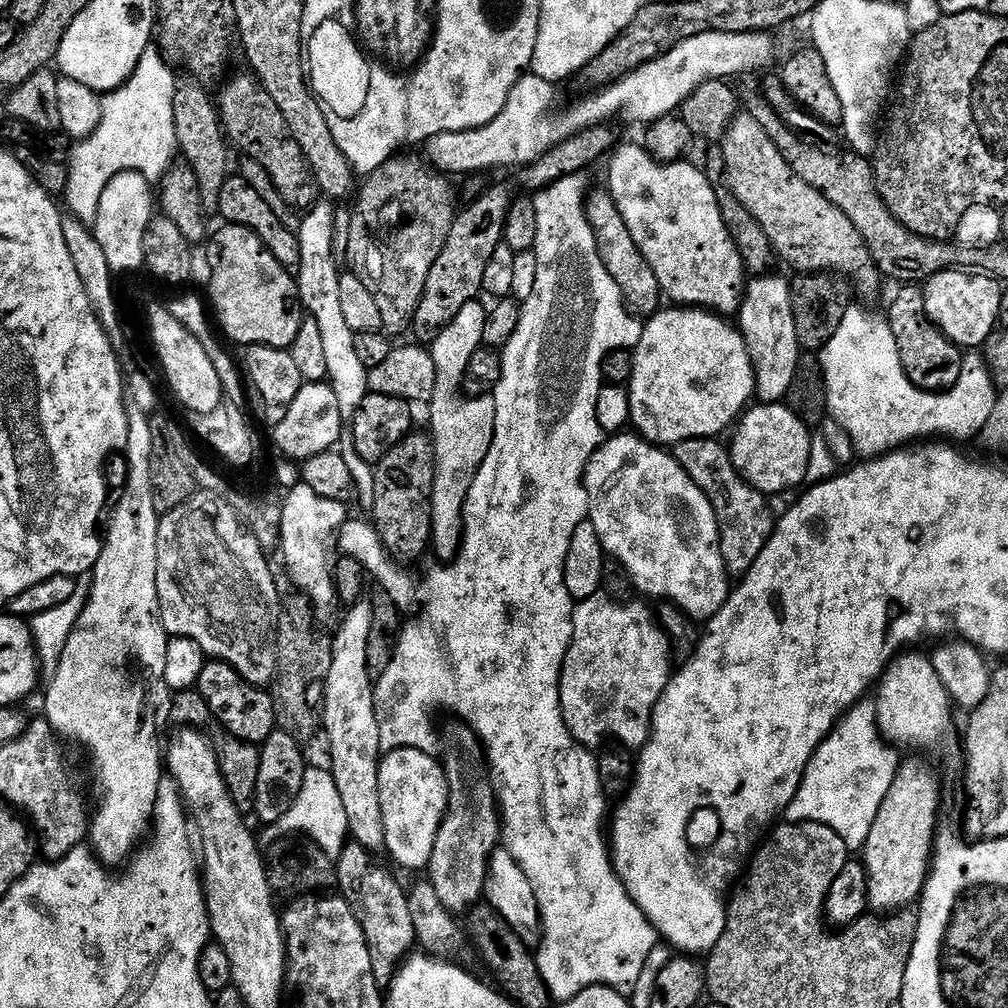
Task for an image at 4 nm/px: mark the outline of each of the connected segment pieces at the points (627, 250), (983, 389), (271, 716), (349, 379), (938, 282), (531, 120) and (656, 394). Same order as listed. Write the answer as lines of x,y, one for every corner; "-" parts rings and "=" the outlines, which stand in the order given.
603,191
596,192
593,196
591,193
586,200
588,222
596,235
597,251
607,268
609,277
616,279
618,287
624,292
624,300
632,303
637,313
655,313
661,307
660,300
662,301
655,267
640,253
640,247
634,242
616,201
612,199
611,191
=
970,352
965,355
962,374
959,375
958,382
952,385
951,388
943,390
918,389
916,398
922,398
922,430
918,432
920,440
935,437
932,436
934,434
948,434
958,438
968,438
974,434
979,435
983,431
990,414
993,413
999,393
987,361
985,359
983,361
978,355
980,354
976,352
=
209,659
200,672
198,691
213,717
221,720
234,735
248,746
260,746
277,731
275,702
263,687
256,687
243,679
231,664
=
318,202
305,216
307,216
300,228
298,227
297,236
300,244
300,267
297,269
296,277
299,286
300,303
303,305
305,311
316,320
318,330
321,334
320,344
324,354
324,362
326,370
330,377
329,381
334,390
335,398
338,400
339,410
345,416
353,415
357,409
360,408
362,402
369,393
369,378
368,371
359,359
358,351
352,346
352,337
354,331
348,322
346,322
342,302
341,302
341,288
339,278
341,271
334,269
330,260
332,258
332,240
334,238
334,222
336,220
336,212
334,207
328,202
=
949,268
947,272
939,272
938,274
927,277
925,284
928,284
926,286
923,285
922,288
925,313
928,319
931,320
953,344
964,350
976,350
981,346
987,345
988,341
991,340
997,331
998,321
1000,319
1000,301
1006,293
1001,281
987,274
981,274
976,270
=
751,31
751,32
708,32
698,34
696,37
686,38
681,44
674,46
668,53
661,57
654,58
645,64
638,66
633,72
626,73
620,80
616,80
604,87
597,87
589,91
589,96
581,98
577,104
572,104
569,108
564,108
561,112
548,112
552,108
552,103
556,100
557,90
550,81
533,74
525,74
516,83
516,86
502,114
498,118
481,128
471,128
465,132
447,132
438,134
427,141
427,159
431,167
444,174
452,172
480,172
483,168
512,168
533,164
538,158
542,158
550,149
557,147
562,142
566,142
570,137
577,136
579,132
585,132
587,128
607,125
608,120
615,116
621,116
624,120
629,120
632,124
647,126
656,120
661,120
664,116
673,115
679,109
684,100
690,98
696,90
708,81
727,81
727,76
744,76
747,72
760,72
772,60
772,55
776,52
776,44
772,41
771,31
=
668,306
663,310
657,311
651,317
652,320
639,333
638,339
635,341
636,353
632,356
632,388
628,392
628,402
632,405
631,423
636,423
635,431
643,436
645,440
657,446
675,446
688,439
702,439
704,437
719,437
719,432
724,432
733,427
737,423
738,417
749,407
750,401
753,399
756,390
756,366
752,363
751,354
748,352
748,346
744,341
744,336
739,327
727,324
723,315
717,314
712,310
705,310
695,306

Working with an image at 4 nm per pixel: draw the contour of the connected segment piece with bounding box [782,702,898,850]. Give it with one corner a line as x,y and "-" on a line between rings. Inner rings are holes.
875,703
856,704
837,720
835,728
817,746
812,761
804,771
804,777
796,792
796,797
782,813
783,819
792,822
807,817
808,819
828,821
829,824
835,824
835,827
839,828
838,834
844,839
849,850
863,849
864,843
870,838
874,818
878,818
878,810
882,806
886,794
890,794
890,786
896,777
898,759
896,760
895,751
897,752
897,749
886,743
885,737
880,731
880,723
876,720

